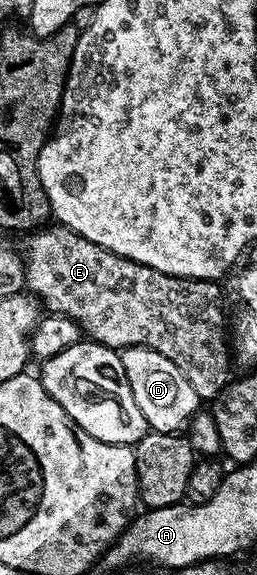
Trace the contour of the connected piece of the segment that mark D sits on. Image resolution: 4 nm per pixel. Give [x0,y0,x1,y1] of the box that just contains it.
[120,345,200,434]

